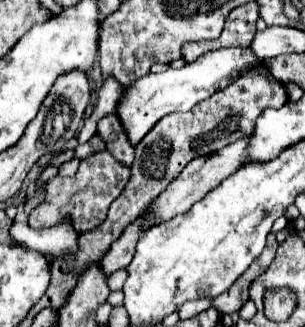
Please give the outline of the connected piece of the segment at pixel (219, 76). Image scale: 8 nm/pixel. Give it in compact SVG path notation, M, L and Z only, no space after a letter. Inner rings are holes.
M230 46L230 48L206 52L198 60L194 60L182 68L166 70L160 74L146 74L144 78L140 78L140 82L136 82L136 86L126 88L124 98L120 100L118 110L116 110L116 114L120 116L120 120L126 128L130 144L134 146L136 142L140 142L146 136L146 132L154 126L156 120L160 120L172 112L188 112L198 102L210 98L214 92L218 92L218 90L226 88L230 82L238 80L242 72L260 66L260 62L262 60L252 52L250 46Z

